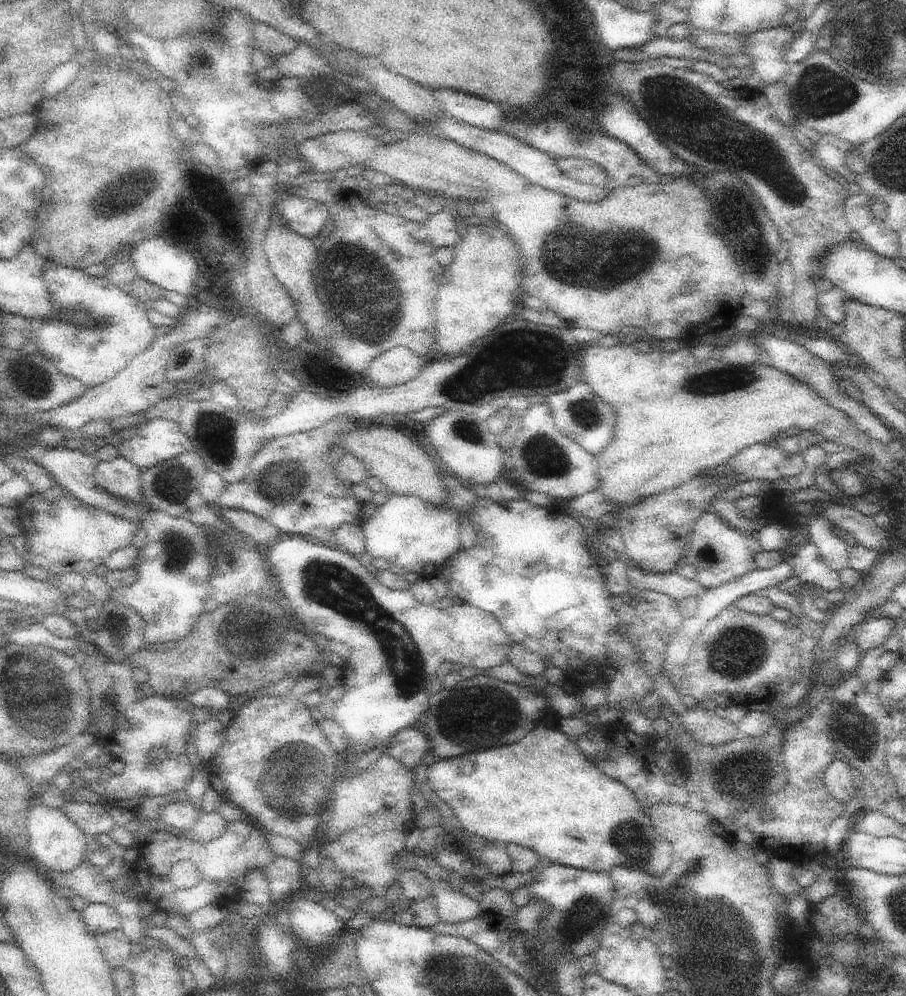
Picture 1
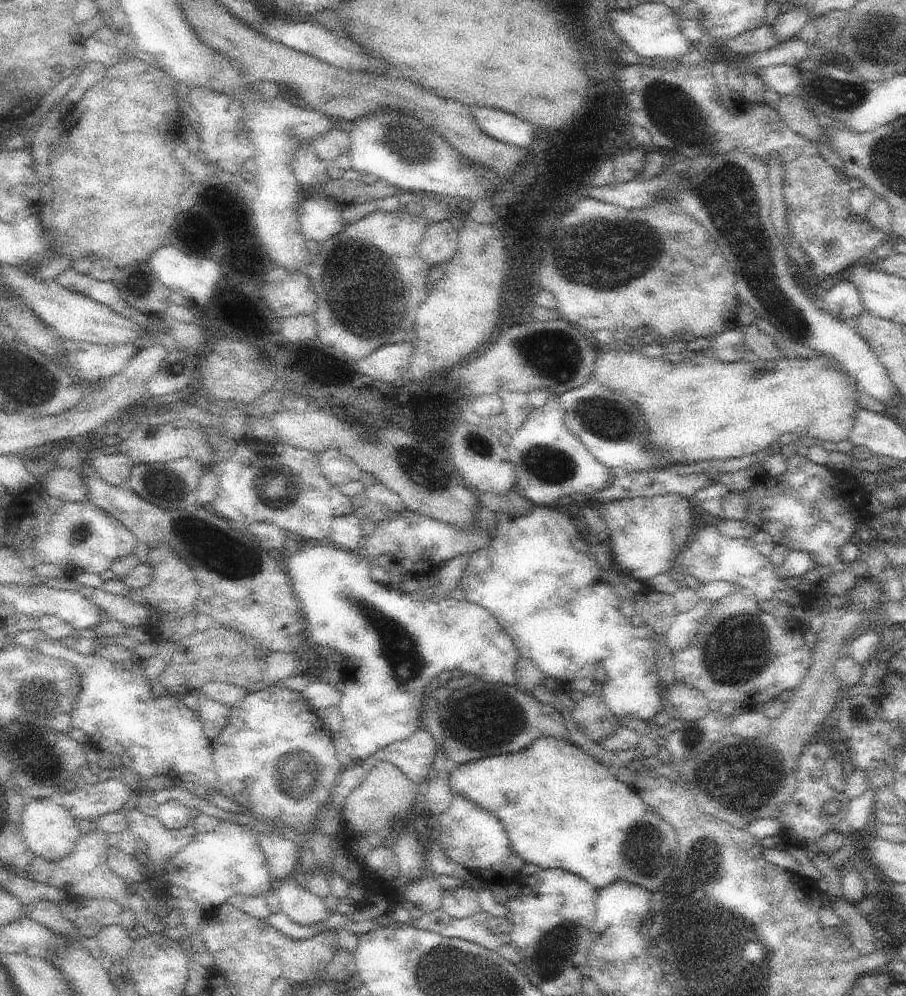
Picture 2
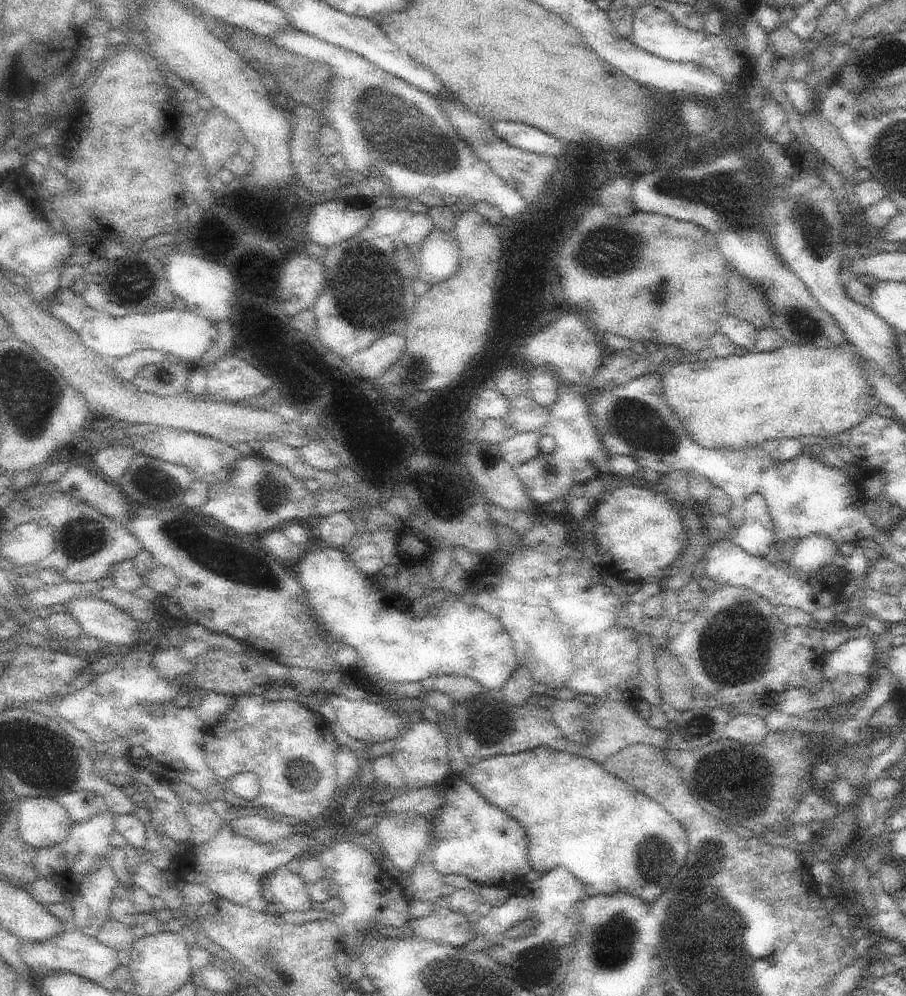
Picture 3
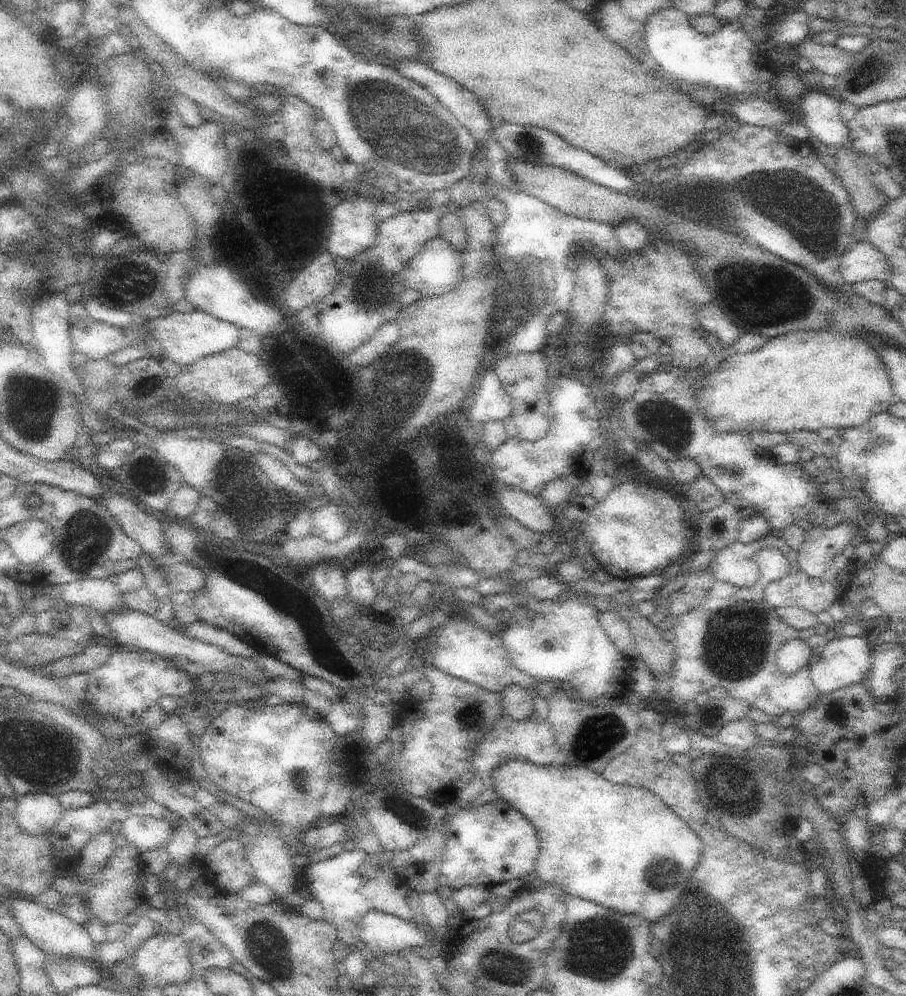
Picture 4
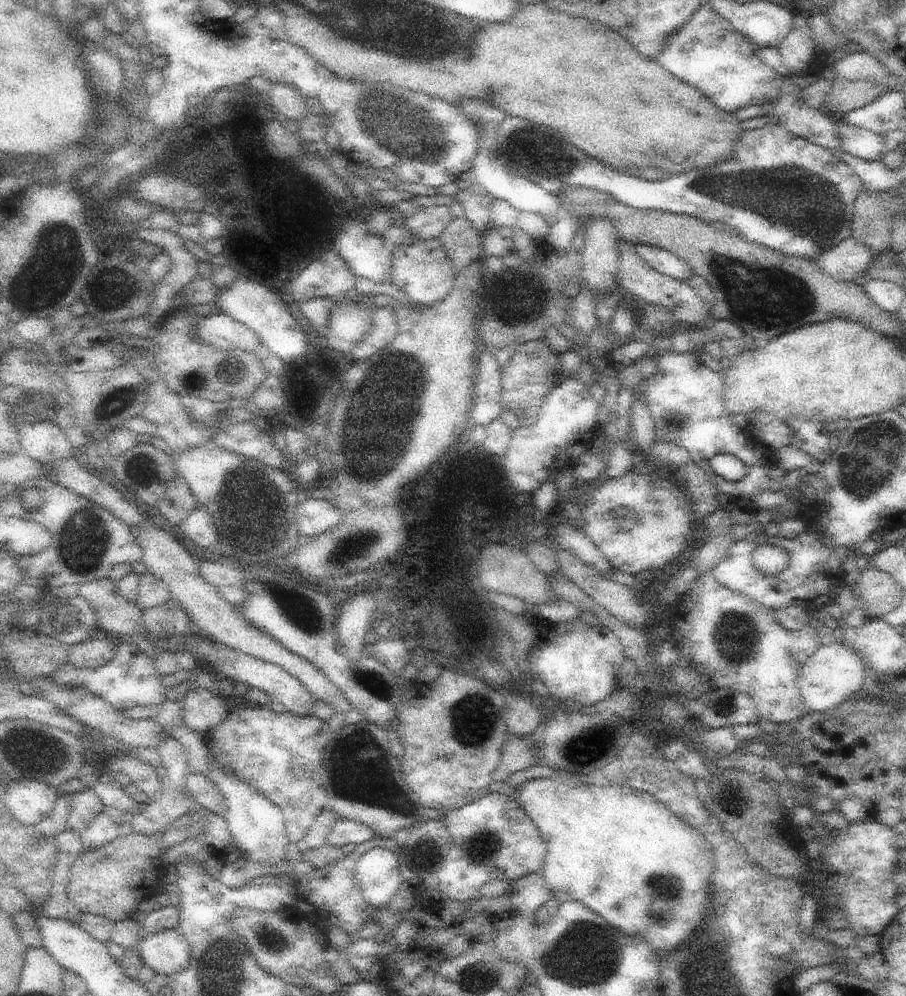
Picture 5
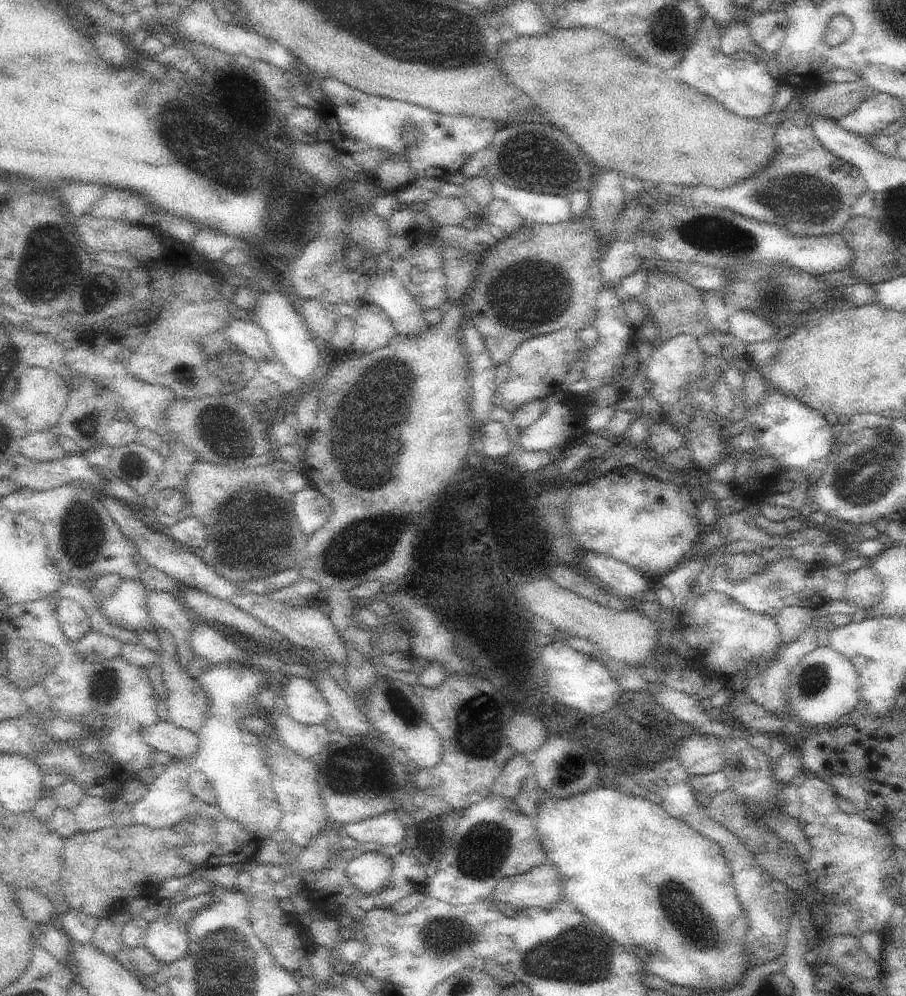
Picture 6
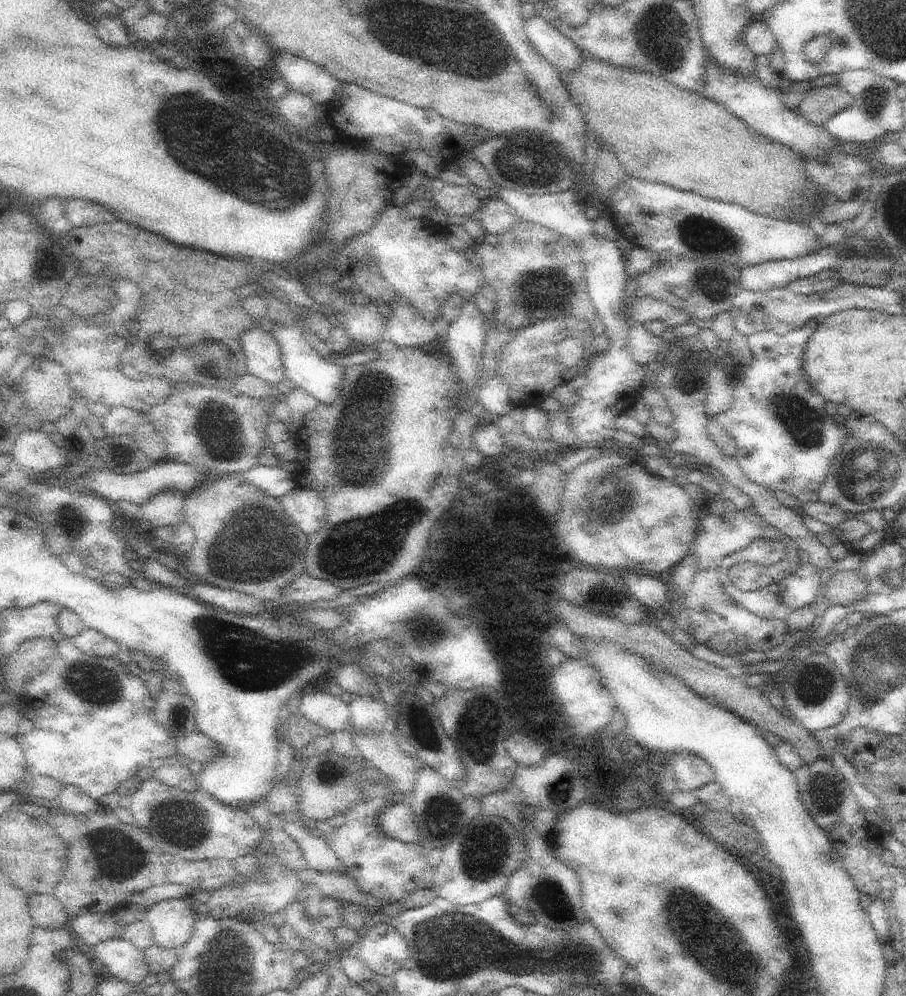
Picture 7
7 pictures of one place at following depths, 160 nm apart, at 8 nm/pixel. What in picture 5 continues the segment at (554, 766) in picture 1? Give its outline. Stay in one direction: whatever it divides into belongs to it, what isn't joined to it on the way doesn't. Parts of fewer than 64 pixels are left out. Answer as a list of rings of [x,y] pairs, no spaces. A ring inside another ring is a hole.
[[[554,778],[551,779],[539,779],[528,780],[523,786],[518,788],[519,795],[516,800],[522,806],[522,809],[528,814],[528,817],[534,822],[534,825],[541,833],[542,839],[547,845],[547,854],[544,862],[544,870],[540,873],[544,882],[548,884],[548,888],[552,890],[554,897],[560,902],[567,901],[582,902],[586,904],[588,908],[596,910],[600,916],[604,916],[612,926],[616,926],[622,934],[627,936],[640,936],[650,942],[652,948],[656,948],[656,956],[658,956],[658,962],[676,952],[680,948],[682,942],[686,942],[686,938],[692,938],[690,934],[702,924],[704,920],[704,914],[708,910],[708,902],[710,902],[710,876],[714,874],[716,870],[716,864],[714,864],[714,850],[712,846],[708,844],[708,840],[704,838],[698,830],[689,826],[686,822],[683,822],[678,816],[674,816],[664,804],[658,798],[652,796],[648,792],[642,790],[635,790],[628,785],[616,785],[609,783],[608,785],[598,785],[595,782],[590,784],[583,784],[581,786],[568,786],[568,784],[562,784],[562,782],[556,782]]]

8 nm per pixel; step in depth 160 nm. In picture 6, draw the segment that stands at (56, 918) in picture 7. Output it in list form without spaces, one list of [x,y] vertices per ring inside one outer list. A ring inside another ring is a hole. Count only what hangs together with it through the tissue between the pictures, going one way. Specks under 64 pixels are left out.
[[[16,890],[16,902],[22,914],[33,926],[53,922],[56,918],[56,908],[48,896],[34,890]]]

